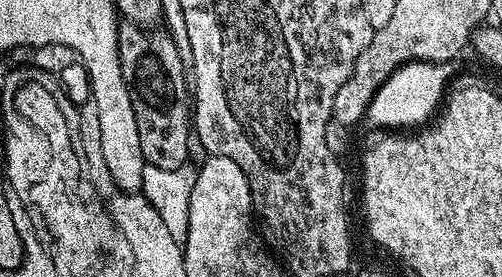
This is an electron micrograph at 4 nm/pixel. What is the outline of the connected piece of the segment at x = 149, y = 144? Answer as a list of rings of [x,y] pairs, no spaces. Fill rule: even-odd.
[[[123,22],[119,27],[119,59],[121,60],[121,76],[127,85],[129,100],[133,104],[133,116],[137,116],[137,136],[141,140],[141,152],[144,163],[153,168],[181,168],[188,165],[190,144],[193,137],[193,94],[189,89],[189,67],[181,64],[181,52],[177,52],[177,44],[173,44],[171,35],[159,28],[143,30],[131,22]]]

